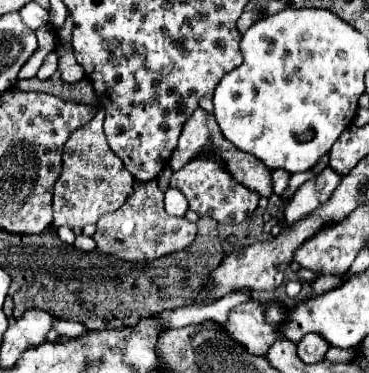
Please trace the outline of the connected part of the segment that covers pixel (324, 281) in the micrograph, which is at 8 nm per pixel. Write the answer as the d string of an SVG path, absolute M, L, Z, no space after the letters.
M319 276L311 284L311 288L313 288L315 294L321 294L321 292L329 292L329 290L333 290L333 288L337 288L341 284L343 284L343 280L337 280L337 276Z

